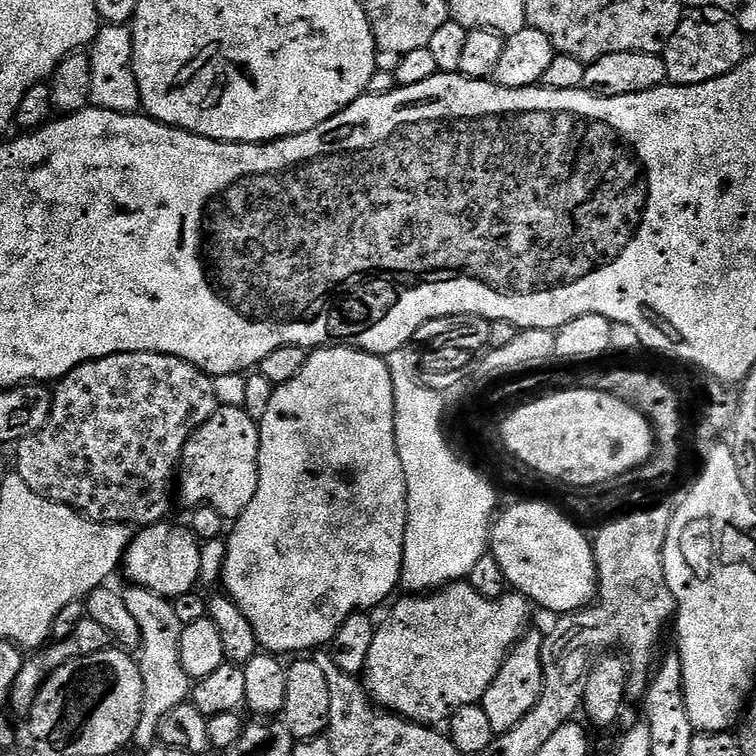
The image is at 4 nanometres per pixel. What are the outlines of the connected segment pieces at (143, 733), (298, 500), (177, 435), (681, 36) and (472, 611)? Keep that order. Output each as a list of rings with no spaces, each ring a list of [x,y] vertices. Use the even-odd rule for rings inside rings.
[[[128,586],[128,589],[123,589],[122,595],[127,609],[130,610],[130,615],[134,617],[134,622],[138,622],[138,630],[140,631],[138,663],[142,674],[142,718],[138,722],[134,744],[135,747],[148,748],[151,744],[157,743],[158,722],[162,722],[162,718],[170,710],[174,710],[174,706],[185,703],[191,697],[194,681],[188,677],[186,670],[182,670],[182,654],[178,654],[178,646],[182,642],[184,624],[176,617],[173,601],[169,597],[159,596],[150,590],[135,586]]]
[[[329,346],[309,351],[297,376],[290,378],[290,382],[273,387],[270,406],[266,406],[266,414],[258,423],[260,426],[258,490],[254,490],[254,498],[250,506],[242,510],[242,514],[227,533],[228,553],[224,556],[223,591],[235,602],[238,610],[246,614],[250,626],[254,626],[254,634],[263,651],[273,654],[285,654],[284,652],[308,654],[331,645],[342,622],[351,612],[373,610],[372,608],[378,607],[400,584],[408,521],[408,491],[406,474],[398,458],[394,430],[394,382],[390,382],[388,361],[383,356],[375,356],[369,352],[359,352],[357,348],[343,346]]]
[[[115,352],[110,354],[106,358],[98,358],[97,360],[88,360],[84,364],[79,364],[74,370],[70,370],[62,377],[62,379],[55,385],[52,394],[52,409],[50,410],[50,418],[46,422],[46,426],[42,430],[38,430],[34,434],[30,434],[26,438],[22,438],[15,445],[14,451],[16,451],[16,464],[14,460],[14,472],[15,475],[22,478],[22,482],[26,482],[26,486],[30,486],[30,490],[34,490],[34,494],[38,494],[42,498],[46,498],[50,502],[58,502],[64,504],[67,508],[73,508],[80,515],[85,516],[88,520],[96,520],[100,524],[127,524],[129,526],[135,526],[137,529],[146,528],[150,524],[159,524],[165,519],[164,516],[172,508],[172,500],[174,504],[174,481],[178,476],[178,469],[180,467],[180,455],[182,450],[186,446],[186,442],[194,434],[194,430],[198,430],[198,426],[202,426],[207,420],[216,412],[218,407],[218,401],[216,401],[216,388],[214,385],[213,377],[208,373],[202,371],[200,368],[196,368],[190,362],[186,362],[182,358],[177,356],[167,356],[166,354],[158,354],[157,352]]]
[[[685,18],[670,38],[670,42],[663,50],[664,65],[668,80],[674,84],[701,84],[710,82],[714,78],[726,75],[730,70],[734,70],[743,62],[746,55],[744,48],[745,33],[740,31],[737,24],[732,23],[728,18],[716,18],[720,20],[691,20]]]
[[[467,582],[446,584],[444,587],[437,588],[427,594],[408,594],[403,598],[405,600],[400,600],[393,606],[388,620],[383,621],[381,619],[379,621],[376,633],[374,634],[374,642],[370,645],[370,655],[366,657],[366,666],[362,673],[362,683],[368,689],[373,701],[379,704],[380,707],[388,709],[389,712],[395,712],[397,716],[404,716],[415,724],[440,726],[451,720],[454,713],[462,706],[470,706],[471,704],[478,704],[483,701],[486,690],[490,690],[494,678],[498,678],[498,670],[502,670],[504,659],[512,653],[512,647],[519,642],[521,636],[529,631],[528,608],[530,609],[530,604],[529,601],[519,594],[505,594],[499,596],[496,600],[491,600],[482,594],[478,594],[478,590],[471,588]]]

